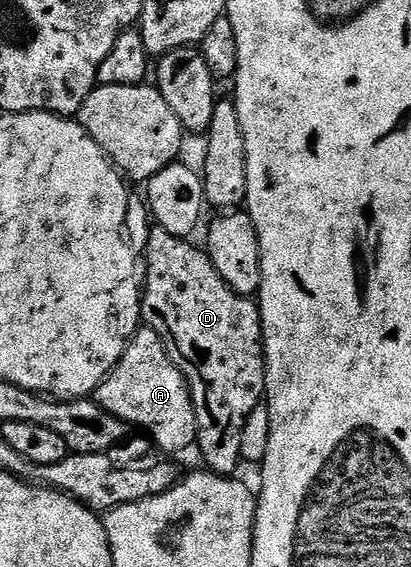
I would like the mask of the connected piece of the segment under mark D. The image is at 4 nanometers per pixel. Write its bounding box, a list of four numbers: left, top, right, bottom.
[146,228,264,435]

